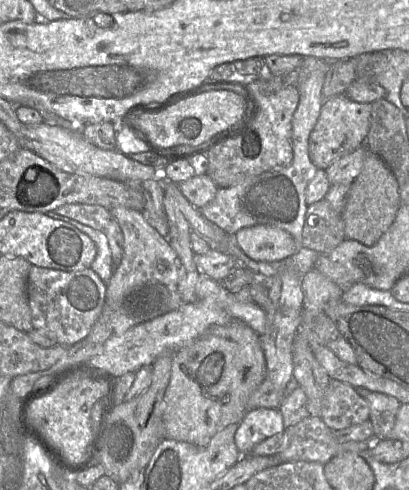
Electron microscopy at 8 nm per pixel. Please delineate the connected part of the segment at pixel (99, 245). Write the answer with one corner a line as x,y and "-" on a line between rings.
50,211
46,213
46,215
58,220
69,219
78,230
86,234
94,242
96,246
96,256
90,269
94,271
103,282
107,283
113,274
115,266
112,262
108,240
103,237
104,234
98,230
95,230
95,232
92,230
93,228
86,225
84,226
84,224
82,225
82,223
80,224
74,219
59,215
55,211

